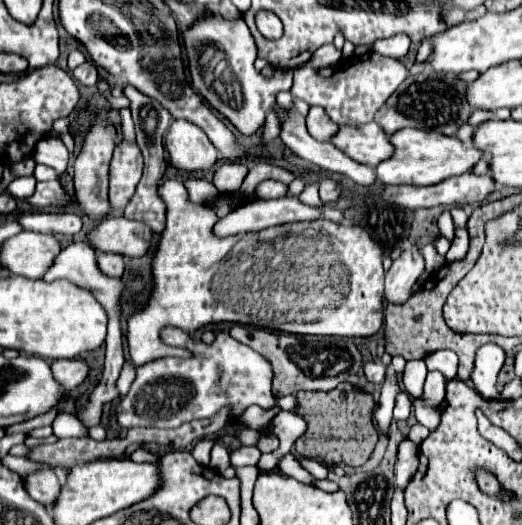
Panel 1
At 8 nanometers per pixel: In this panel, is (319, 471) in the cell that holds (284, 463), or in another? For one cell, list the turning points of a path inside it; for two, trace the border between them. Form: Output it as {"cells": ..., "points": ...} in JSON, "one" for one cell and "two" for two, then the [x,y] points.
{"cells":"two","points":[[299,457],[300,464],[302,464],[302,466],[304,466],[304,468],[306,468],[306,470],[308,470],[315,477],[315,480]]}

